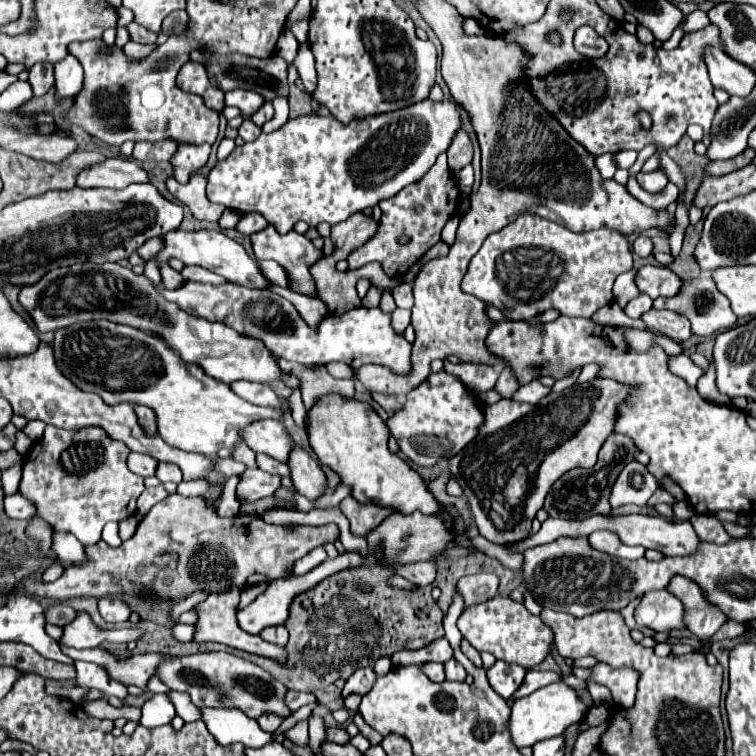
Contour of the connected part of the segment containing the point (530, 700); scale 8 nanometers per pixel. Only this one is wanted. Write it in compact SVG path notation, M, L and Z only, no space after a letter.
M558 681L552 683L548 687L540 687L536 689L532 695L516 699L512 703L512 713L510 713L510 721L508 721L508 729L510 729L510 737L512 743L516 747L532 747L534 743L542 741L542 739L550 739L556 735L562 735L564 727L568 725L576 725L584 719L586 715L586 705L578 699L576 691L572 687L568 687L566 683Z

